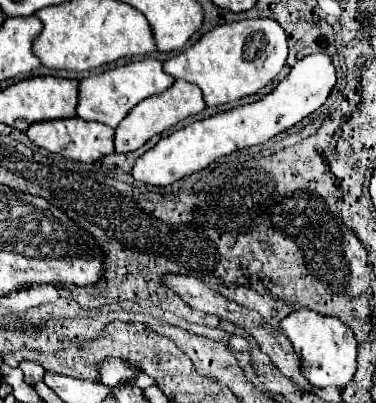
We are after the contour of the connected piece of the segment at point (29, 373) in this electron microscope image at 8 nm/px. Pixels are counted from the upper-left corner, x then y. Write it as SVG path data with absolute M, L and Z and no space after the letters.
M20 362L20 368L22 368L22 372L24 372L24 382L26 384L36 384L38 380L42 380L42 376L44 376L44 368L40 366L40 364L34 364L34 362Z

